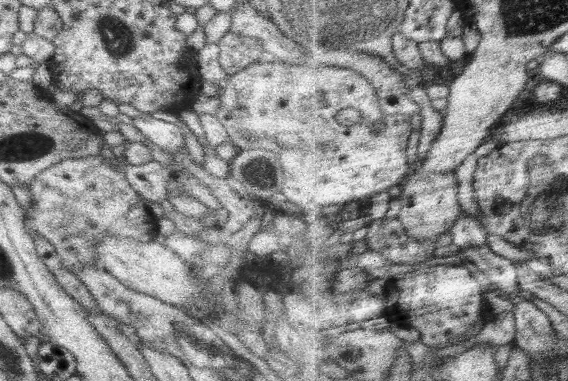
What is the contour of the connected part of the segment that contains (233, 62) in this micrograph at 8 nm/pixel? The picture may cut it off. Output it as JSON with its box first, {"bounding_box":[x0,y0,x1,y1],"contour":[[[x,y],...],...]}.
{"bounding_box":[220,32,265,75],"contour":[[[228,32],[220,48],[221,68],[232,75],[260,59],[265,49],[259,39]]]}

